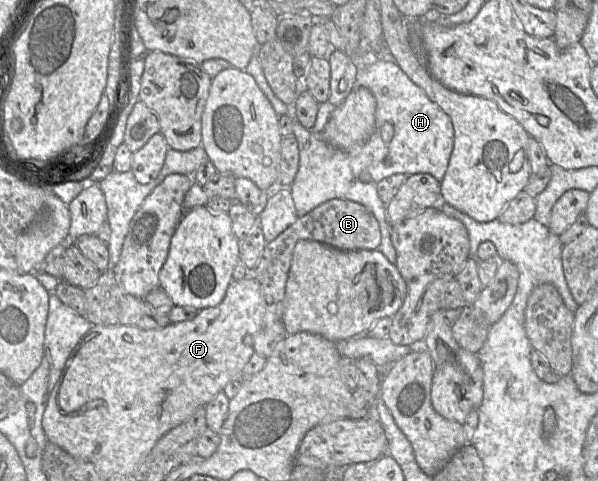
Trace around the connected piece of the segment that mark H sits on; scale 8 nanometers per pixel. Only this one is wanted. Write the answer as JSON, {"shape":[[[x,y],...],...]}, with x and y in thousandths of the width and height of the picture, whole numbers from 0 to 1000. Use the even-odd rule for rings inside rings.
{"shape":[[[622,123],[617,127],[617,131],[605,135],[604,139],[599,137],[599,152],[597,152],[597,160],[595,160],[595,179],[610,181],[610,183],[617,185],[627,202],[629,241],[627,241],[627,268],[625,268],[624,277],[600,306],[590,306],[582,314],[577,314],[577,312],[562,310],[562,308],[548,301],[540,291],[540,287],[535,283],[535,277],[527,277],[520,268],[513,268],[513,266],[507,264],[497,247],[488,249],[490,277],[497,289],[498,306],[500,306],[500,349],[498,349],[498,356],[497,356],[497,362],[495,362],[495,368],[493,368],[490,380],[483,389],[483,395],[488,403],[488,412],[492,418],[492,426],[493,426],[495,443],[497,443],[498,451],[508,449],[510,445],[517,443],[520,437],[523,437],[530,428],[533,428],[538,422],[542,422],[548,416],[554,416],[554,414],[585,416],[585,418],[602,422],[607,428],[610,428],[612,432],[615,432],[624,443],[624,447],[630,455],[634,470],[635,470],[637,505],[632,514],[632,520],[635,524],[639,524],[656,549],[661,549],[662,547],[662,520],[654,503],[654,493],[652,493],[654,468],[649,459],[645,426],[640,422],[640,418],[637,416],[637,412],[632,405],[630,383],[639,372],[647,370],[659,362],[677,362],[677,364],[684,366],[684,364],[697,362],[697,360],[719,362],[726,370],[729,370],[734,378],[737,378],[746,360],[746,353],[747,353],[747,347],[751,341],[751,333],[753,333],[753,324],[754,324],[758,304],[759,304],[759,266],[758,266],[753,243],[729,214],[726,214],[724,210],[721,210],[716,204],[716,200],[711,195],[711,191],[679,156],[679,152],[664,135],[662,129],[644,127],[644,125],[637,125],[637,123]],[[645,254],[654,256],[659,264],[659,281],[657,281],[656,291],[651,297],[644,297],[637,285],[637,266],[639,266],[640,258]]]}

